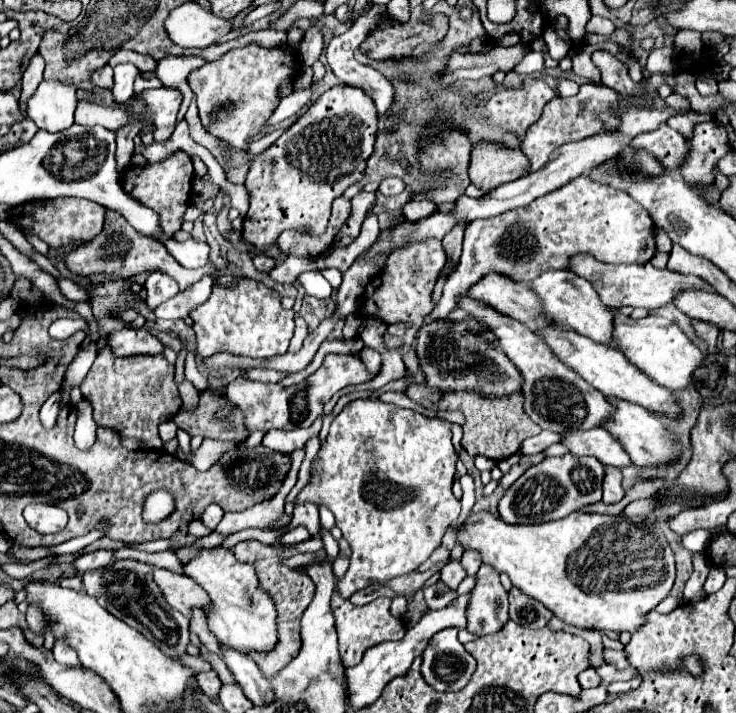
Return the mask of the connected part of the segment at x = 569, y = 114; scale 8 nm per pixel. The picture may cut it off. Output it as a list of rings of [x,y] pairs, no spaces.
[[[583,84],[575,96],[551,100],[543,108],[541,118],[529,126],[525,140],[521,142],[521,150],[531,160],[531,170],[535,172],[535,170],[543,168],[549,154],[567,142],[583,140],[583,138],[595,136],[603,130],[619,128],[619,112],[633,108],[633,106],[635,104],[625,102],[613,88],[609,88],[605,84]]]

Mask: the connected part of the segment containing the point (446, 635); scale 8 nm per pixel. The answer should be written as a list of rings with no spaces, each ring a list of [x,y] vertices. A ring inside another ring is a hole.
[[[457,628],[437,632],[423,652],[425,682],[439,692],[459,692],[475,672],[475,658],[457,638]]]

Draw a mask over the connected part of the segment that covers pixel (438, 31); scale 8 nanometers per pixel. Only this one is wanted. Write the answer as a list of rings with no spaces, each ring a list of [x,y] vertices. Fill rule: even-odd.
[[[433,14],[431,22],[405,26],[391,18],[377,24],[375,32],[361,44],[361,50],[375,60],[399,58],[409,54],[423,54],[447,32],[449,18],[445,14]]]

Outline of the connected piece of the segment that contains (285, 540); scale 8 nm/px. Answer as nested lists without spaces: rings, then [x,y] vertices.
[[[299,526],[299,528],[283,534],[279,542],[287,546],[287,544],[299,544],[299,542],[305,542],[305,540],[309,540],[309,532],[307,532],[303,526]]]

